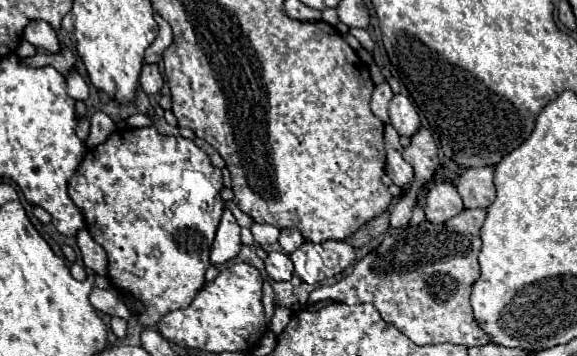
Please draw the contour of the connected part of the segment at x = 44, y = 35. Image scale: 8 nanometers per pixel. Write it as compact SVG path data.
M31 21L31 23L25 27L23 37L25 37L31 45L35 45L37 49L45 49L45 51L49 51L49 53L61 51L59 41L57 41L57 35L55 35L53 27L51 27L47 21Z

